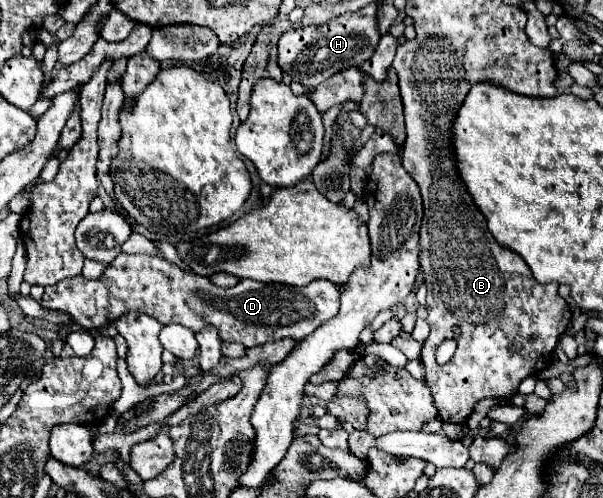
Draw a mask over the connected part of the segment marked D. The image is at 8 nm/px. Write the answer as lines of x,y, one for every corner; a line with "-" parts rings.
118,254
98,280
76,276
46,288
40,306
68,314
86,330
100,330
126,312
142,312
160,324
182,324
192,332
212,326
222,342
240,342
252,348
268,340
302,340
302,336
338,314
338,298
338,286
328,280
312,280
302,288
240,280
232,288
220,288
210,278
186,272
162,256

